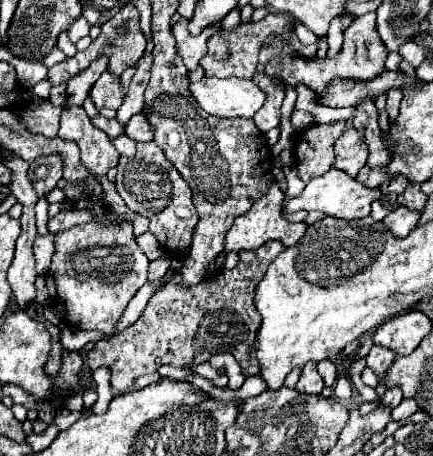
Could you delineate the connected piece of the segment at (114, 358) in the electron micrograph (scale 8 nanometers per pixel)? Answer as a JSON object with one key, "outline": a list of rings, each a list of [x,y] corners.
{"outline":[[[264,243],[264,247],[252,253],[240,253],[240,263],[234,269],[222,269],[218,275],[206,277],[194,287],[180,287],[176,283],[156,287],[154,297],[134,325],[112,339],[98,341],[86,355],[90,371],[108,367],[112,373],[110,385],[116,393],[130,391],[140,375],[154,373],[164,363],[190,367],[206,363],[218,353],[232,353],[240,363],[244,377],[258,375],[260,365],[256,359],[250,359],[250,353],[256,349],[256,331],[262,321],[254,305],[254,291],[268,265],[284,249],[282,243]]]}

